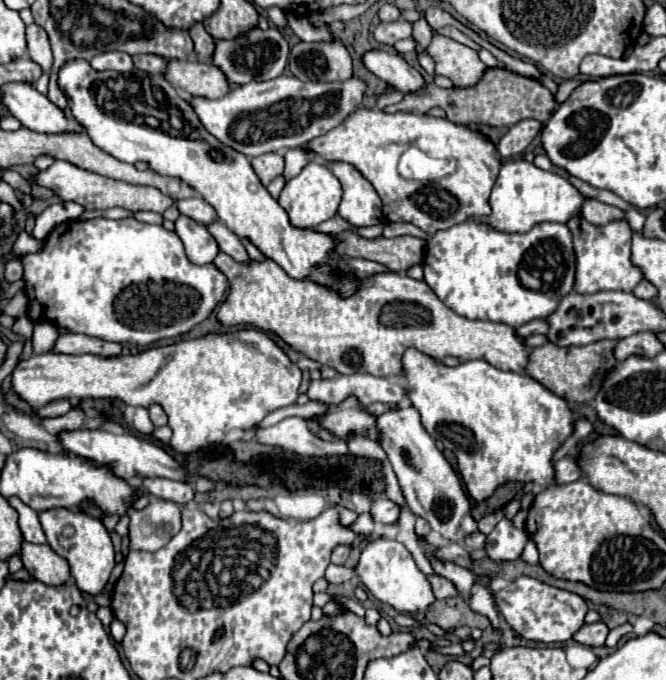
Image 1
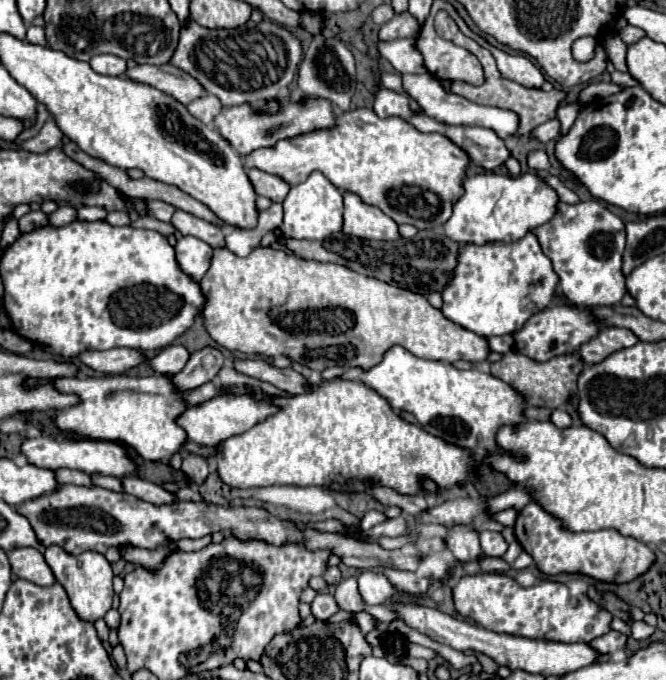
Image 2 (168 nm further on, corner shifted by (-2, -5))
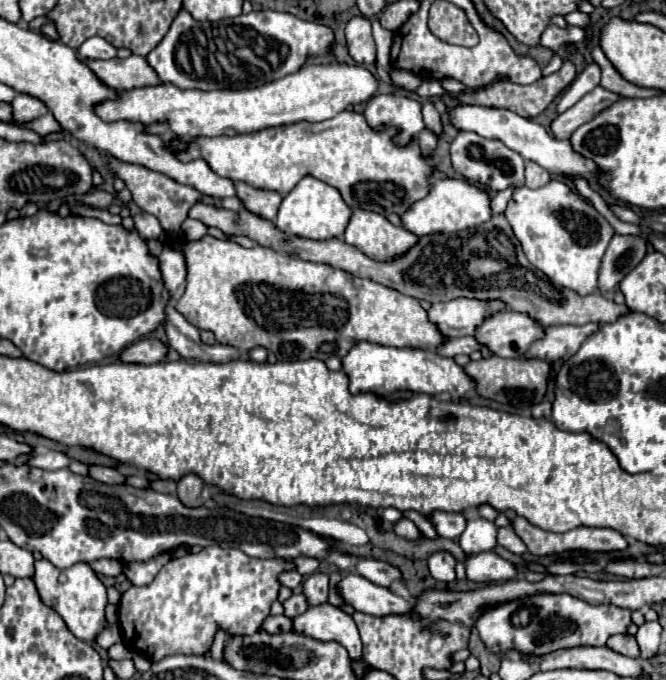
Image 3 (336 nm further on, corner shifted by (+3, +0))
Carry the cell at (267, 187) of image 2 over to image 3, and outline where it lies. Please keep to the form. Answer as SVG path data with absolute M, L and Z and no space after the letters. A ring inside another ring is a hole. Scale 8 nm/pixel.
M243 181L235 183L237 187L237 195L241 197L241 201L245 203L245 207L269 221L273 221L273 217L277 217L277 209L281 205L281 195L277 191L269 191L269 189L257 189L251 187Z

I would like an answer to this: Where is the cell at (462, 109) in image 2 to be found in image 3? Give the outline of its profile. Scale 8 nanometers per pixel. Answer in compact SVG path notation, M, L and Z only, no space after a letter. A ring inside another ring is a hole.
M455 105L449 109L449 123L459 129L459 131L475 131L487 139L499 139L503 141L509 149L517 151L523 159L535 161L541 167L549 169L551 175L581 175L585 179L593 179L595 175L595 165L593 161L581 157L571 149L569 141L559 141L555 139L549 131L545 131L541 125L533 123L531 119L525 119L509 109L499 109L499 107L481 107L481 105Z

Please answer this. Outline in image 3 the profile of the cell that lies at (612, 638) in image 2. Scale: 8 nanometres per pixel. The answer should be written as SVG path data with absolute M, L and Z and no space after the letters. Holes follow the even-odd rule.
M619 633L619 635L611 635L607 639L607 647L621 653L621 655L627 655L627 657L637 657L639 655L639 647L637 647L637 641L633 635L627 635L627 633Z

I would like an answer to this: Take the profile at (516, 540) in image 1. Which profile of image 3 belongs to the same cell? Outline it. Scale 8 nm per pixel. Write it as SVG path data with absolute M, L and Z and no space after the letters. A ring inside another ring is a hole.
M485 519L467 521L463 535L459 537L459 545L465 553L481 553L491 551L497 545L497 527Z

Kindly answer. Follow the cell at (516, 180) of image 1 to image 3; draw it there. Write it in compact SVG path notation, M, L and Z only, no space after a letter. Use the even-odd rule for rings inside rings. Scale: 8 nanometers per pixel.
M433 179L433 189L425 201L417 201L409 213L403 213L403 227L415 235L433 235L433 233L457 233L463 229L473 229L491 219L491 197L487 189L469 183L467 179Z

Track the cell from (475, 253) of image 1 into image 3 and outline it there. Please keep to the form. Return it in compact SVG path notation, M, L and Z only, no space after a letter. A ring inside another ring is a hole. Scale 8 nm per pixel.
M457 297L447 303L437 303L429 309L429 319L437 323L447 337L475 335L477 327L493 313L505 311L507 303L501 299L467 299Z

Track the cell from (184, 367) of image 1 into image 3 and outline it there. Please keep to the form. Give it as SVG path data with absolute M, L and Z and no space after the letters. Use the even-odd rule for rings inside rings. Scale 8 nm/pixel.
M187 473L185 477L179 479L179 487L177 487L177 491L179 491L179 499L185 501L185 505L193 505L193 507L197 507L197 505L201 505L201 501L197 501L197 499L201 497L203 487L205 487L205 483L201 481L199 475L195 475L195 473Z

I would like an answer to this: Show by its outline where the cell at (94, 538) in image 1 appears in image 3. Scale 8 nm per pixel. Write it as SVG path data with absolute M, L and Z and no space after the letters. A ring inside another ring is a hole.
M39 559L39 561L35 561L33 581L37 581L41 599L47 605L53 605L53 609L57 609L57 613L61 613L65 625L69 627L69 631L75 637L79 637L81 641L93 641L97 637L97 633L103 629L107 589L89 563L79 561L67 569L59 569L53 563L49 563L47 559Z

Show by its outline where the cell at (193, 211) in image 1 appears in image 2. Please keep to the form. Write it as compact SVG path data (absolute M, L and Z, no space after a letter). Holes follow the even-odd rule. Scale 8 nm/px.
M144 200L144 204L146 204L148 214L152 214L154 218L158 218L162 222L170 222L170 218L174 214L174 206L160 202L160 200Z

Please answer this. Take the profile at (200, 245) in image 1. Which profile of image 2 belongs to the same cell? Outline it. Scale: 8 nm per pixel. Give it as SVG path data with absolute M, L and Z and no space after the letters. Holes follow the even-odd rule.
M184 236L176 242L174 252L176 252L176 262L178 262L180 270L184 274L190 274L190 278L194 278L194 282L200 282L210 266L212 246L208 246L206 242L198 240L198 238Z

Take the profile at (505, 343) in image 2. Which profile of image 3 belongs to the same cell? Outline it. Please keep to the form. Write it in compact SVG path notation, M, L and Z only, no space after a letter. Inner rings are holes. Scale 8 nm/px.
M457 337L457 339L449 339L445 345L437 347L435 351L439 355L445 355L445 357L455 357L459 353L467 353L471 355L473 351L477 349L483 349L483 345L475 339L475 337Z

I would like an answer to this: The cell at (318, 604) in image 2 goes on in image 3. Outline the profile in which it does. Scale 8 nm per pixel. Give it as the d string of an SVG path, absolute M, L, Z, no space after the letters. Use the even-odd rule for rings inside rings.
M297 589L297 591L291 595L291 599L287 599L283 605L285 605L285 615L289 615L289 617L299 617L301 613L305 613L305 611L311 607L301 589Z

